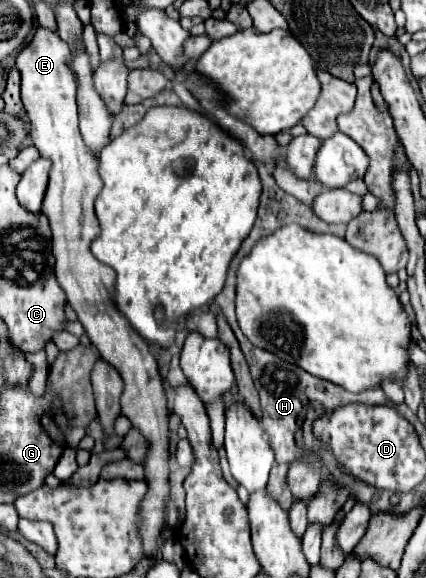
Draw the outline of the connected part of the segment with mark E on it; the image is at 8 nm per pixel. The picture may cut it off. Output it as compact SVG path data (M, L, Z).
M38 26L34 38L18 52L16 56L16 68L22 74L22 102L24 102L24 110L26 116L30 120L32 126L32 144L38 148L38 152L48 158L52 162L52 170L50 170L50 182L48 182L48 190L42 202L42 214L46 214L46 218L50 220L50 230L52 230L52 254L56 258L54 264L54 274L62 286L62 290L66 292L68 304L76 310L78 320L82 322L82 326L86 328L86 334L90 336L92 344L98 348L100 356L110 362L122 376L124 380L124 392L122 392L122 414L126 418L130 418L130 422L146 436L150 448L148 448L148 456L146 456L146 478L148 478L148 494L142 502L142 524L140 524L140 534L144 540L144 556L150 556L156 552L158 546L158 538L160 532L164 528L164 514L166 514L166 502L170 496L170 488L168 488L168 476L170 476L170 466L168 466L168 444L170 444L170 412L168 412L168 394L166 388L162 384L160 372L158 372L158 364L156 358L150 350L148 342L142 342L142 338L136 334L136 330L132 330L132 326L128 326L128 320L124 318L124 314L120 314L120 310L116 310L116 306L112 306L112 290L116 284L116 272L110 266L104 266L90 250L92 238L96 238L96 234L100 234L100 224L96 222L96 214L92 210L96 196L102 190L102 180L98 174L98 160L94 158L94 154L86 148L80 130L78 130L78 102L76 102L76 74L72 74L72 70L68 70L68 58L70 58L70 48L66 42L60 40L60 36L52 30L46 30L42 26Z

